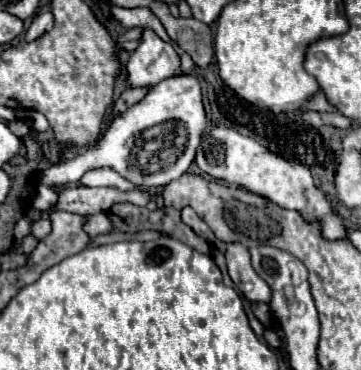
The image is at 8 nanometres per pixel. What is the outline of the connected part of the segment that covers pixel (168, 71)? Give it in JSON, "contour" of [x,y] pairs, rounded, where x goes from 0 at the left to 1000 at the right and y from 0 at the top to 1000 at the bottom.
{"contour":[[[399,81],[388,124],[366,141],[349,195],[360,232],[432,232],[438,222],[488,205],[499,157],[488,135],[443,108],[421,81]]]}

